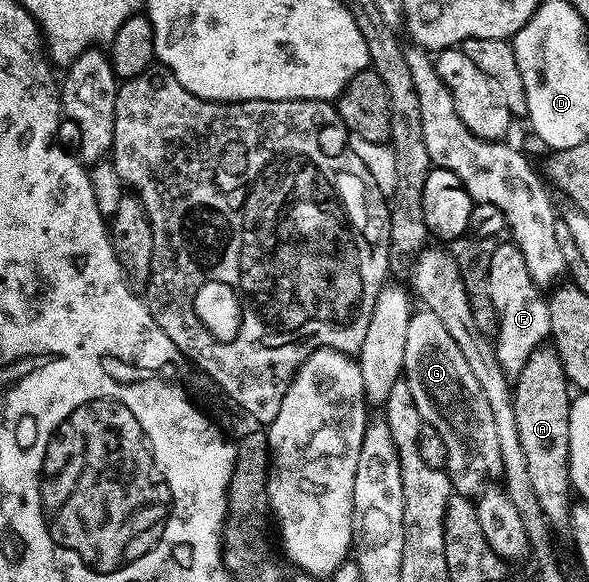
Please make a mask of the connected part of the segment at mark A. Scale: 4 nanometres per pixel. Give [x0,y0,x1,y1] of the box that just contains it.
[512,346,572,533]

